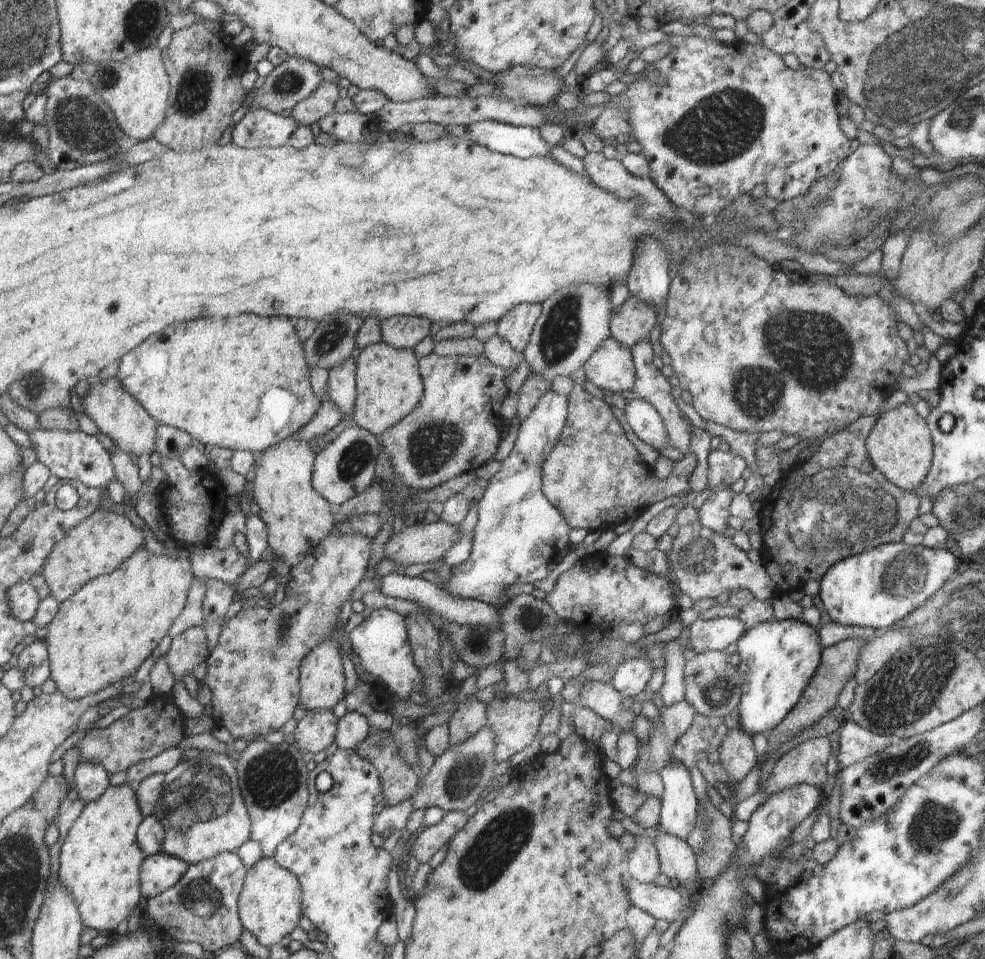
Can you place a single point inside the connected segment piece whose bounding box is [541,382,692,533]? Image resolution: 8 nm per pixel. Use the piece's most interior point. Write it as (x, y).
(595, 477)

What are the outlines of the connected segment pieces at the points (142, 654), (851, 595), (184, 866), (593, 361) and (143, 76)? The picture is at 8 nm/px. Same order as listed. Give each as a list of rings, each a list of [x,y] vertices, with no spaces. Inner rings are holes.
[[[142,546],[123,564],[108,576],[92,579],[67,601],[59,603],[56,616],[46,625],[48,632],[44,641],[49,656],[49,678],[56,683],[57,691],[70,700],[100,692],[108,685],[121,684],[124,678],[134,675],[186,606],[188,589],[194,578],[186,551],[180,549],[179,558],[172,559],[150,554]]]
[[[884,543],[835,562],[821,578],[820,596],[832,621],[883,631],[936,594],[957,570],[957,558],[946,548]]]
[[[164,851],[147,856],[140,867],[140,890],[144,899],[172,889],[186,874],[189,866],[185,860]]]
[[[606,337],[582,367],[587,378],[602,391],[620,393],[635,388],[631,352],[614,337]]]
[[[157,45],[137,50],[122,62],[102,61],[98,63],[97,72],[89,78],[89,82],[112,109],[126,137],[131,136],[136,140],[146,141],[150,139],[150,135],[160,126],[160,123],[164,122],[171,85],[161,57],[161,50]]]

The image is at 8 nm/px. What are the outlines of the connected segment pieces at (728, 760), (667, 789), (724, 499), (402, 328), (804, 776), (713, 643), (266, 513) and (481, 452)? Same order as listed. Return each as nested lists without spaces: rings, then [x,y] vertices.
[[[736,725],[727,732],[720,745],[719,753],[719,762],[729,780],[726,786],[733,790],[756,766],[757,758],[752,737],[743,731],[740,725]]]
[[[678,759],[670,761],[659,775],[663,782],[659,823],[671,834],[686,840],[697,819],[697,796],[690,771]]]
[[[718,491],[712,496],[709,496],[698,509],[700,511],[699,522],[716,534],[727,534],[729,529],[726,518],[729,516],[729,508],[733,499],[733,491],[729,492]]]
[[[394,316],[380,322],[383,341],[395,349],[413,349],[430,332],[430,320],[416,316]]]
[[[828,736],[815,737],[800,743],[776,762],[770,777],[761,790],[766,791],[769,797],[785,788],[802,783],[808,783],[821,789],[830,788],[833,782],[832,777],[826,771],[826,762],[828,762],[831,754],[834,754],[834,752]]]
[[[738,617],[714,619],[696,619],[689,626],[688,638],[692,642],[691,654],[705,650],[724,651],[727,646],[734,644],[747,626]]]
[[[288,437],[254,455],[256,476],[250,484],[250,496],[260,507],[257,515],[266,525],[271,551],[292,570],[308,553],[315,551],[326,537],[335,532],[332,504],[324,500],[311,485],[316,452],[309,442]]]
[[[434,351],[417,359],[417,367],[423,382],[420,402],[408,416],[394,426],[388,427],[378,438],[401,476],[402,484],[408,489],[422,490],[433,488],[464,472],[475,472],[488,460],[492,460],[502,440],[500,434],[504,417],[500,413],[500,407],[508,395],[504,379],[508,378],[513,370],[497,367],[484,354],[477,357],[468,355],[441,357]]]

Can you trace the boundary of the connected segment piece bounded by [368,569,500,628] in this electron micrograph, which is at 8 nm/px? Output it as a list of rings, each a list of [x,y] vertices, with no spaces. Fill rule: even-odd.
[[[376,569],[368,575],[369,580],[380,586],[380,593],[387,597],[404,599],[422,605],[432,612],[435,612],[441,619],[448,619],[450,622],[459,625],[482,625],[485,627],[500,627],[497,608],[476,599],[464,599],[448,594],[439,583],[432,583],[429,578],[409,577],[401,572],[392,572],[380,578]]]

